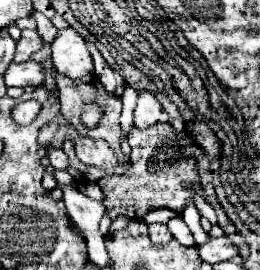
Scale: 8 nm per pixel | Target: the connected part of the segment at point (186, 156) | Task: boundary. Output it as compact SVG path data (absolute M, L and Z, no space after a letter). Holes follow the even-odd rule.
M154 123L146 129L132 127L126 139L132 149L130 173L124 173L122 177L106 175L98 181L104 193L102 203L106 205L106 215L110 219L116 219L118 215L142 219L150 209L158 207L166 207L182 215L182 211L186 209L186 201L194 201L194 193L202 195L208 201L208 195L196 171L198 159L190 153L190 147L198 147L196 137L188 131L188 127L176 129L174 123ZM186 181L190 183L190 187L184 187Z

